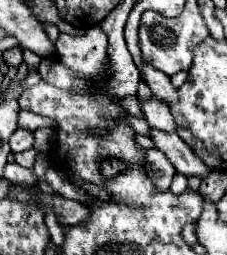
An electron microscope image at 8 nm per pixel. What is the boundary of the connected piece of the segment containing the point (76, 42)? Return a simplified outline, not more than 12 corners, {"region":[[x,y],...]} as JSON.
{"region":[[60,34],[58,60],[86,80],[106,76],[106,34]]}

